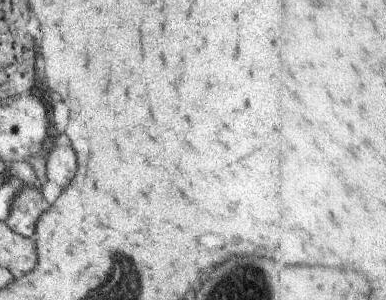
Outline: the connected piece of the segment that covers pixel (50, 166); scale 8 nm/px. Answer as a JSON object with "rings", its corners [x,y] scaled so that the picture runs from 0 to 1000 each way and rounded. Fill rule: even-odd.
{"rings":[[[140,483],[117,527],[117,587],[135,613],[166,630],[181,613],[197,573],[192,507],[176,487]]]}

